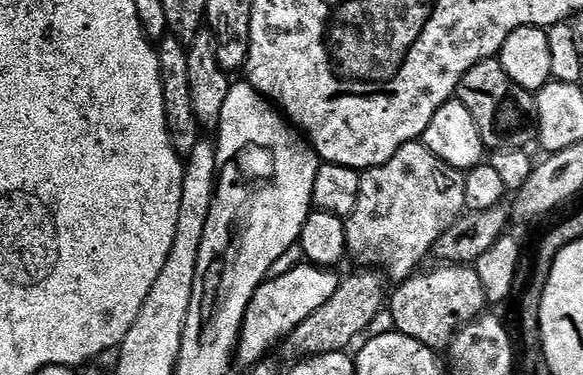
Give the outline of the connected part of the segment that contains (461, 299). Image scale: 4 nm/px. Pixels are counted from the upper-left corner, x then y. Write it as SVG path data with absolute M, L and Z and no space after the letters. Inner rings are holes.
M441 264L426 274L414 273L392 291L387 314L393 317L392 329L403 336L414 337L433 351L441 352L453 341L461 327L480 317L486 309L483 284L476 269L469 264Z

